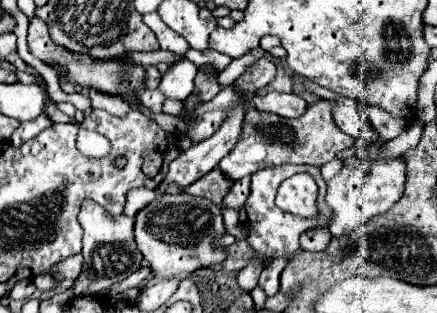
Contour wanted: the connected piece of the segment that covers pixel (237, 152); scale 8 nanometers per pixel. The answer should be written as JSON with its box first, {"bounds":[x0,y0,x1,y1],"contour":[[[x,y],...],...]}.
{"bounds":[218,99,356,181],"contour":[[[320,99],[308,111],[296,119],[284,119],[274,113],[262,113],[256,107],[250,107],[242,121],[242,133],[236,143],[236,147],[218,163],[218,169],[230,179],[238,181],[244,175],[252,175],[266,167],[276,167],[284,163],[308,163],[322,167],[324,163],[332,161],[336,153],[350,149],[356,145],[356,139],[346,135],[338,129],[338,125],[332,119],[332,113],[336,109],[336,101]]]}

